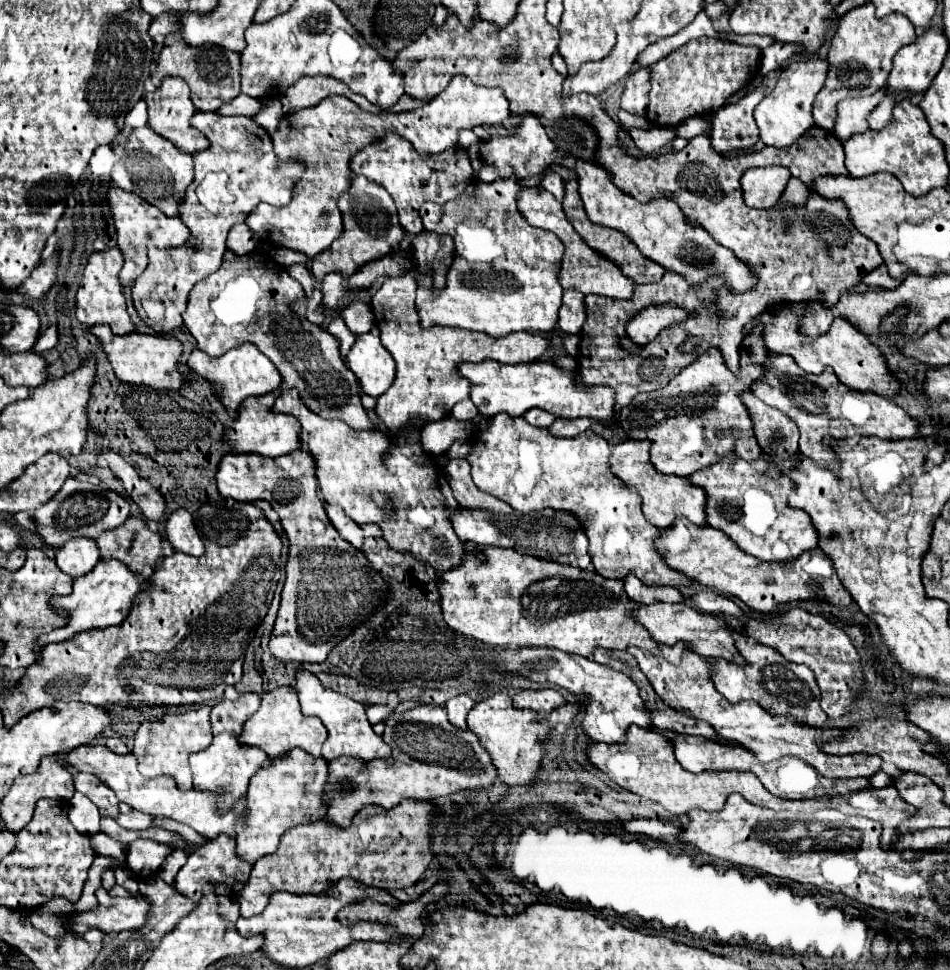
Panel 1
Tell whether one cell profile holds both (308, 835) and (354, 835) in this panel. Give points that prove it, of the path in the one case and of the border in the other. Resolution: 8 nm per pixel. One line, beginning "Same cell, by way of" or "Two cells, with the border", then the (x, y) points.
Same cell, by way of (331, 831)

